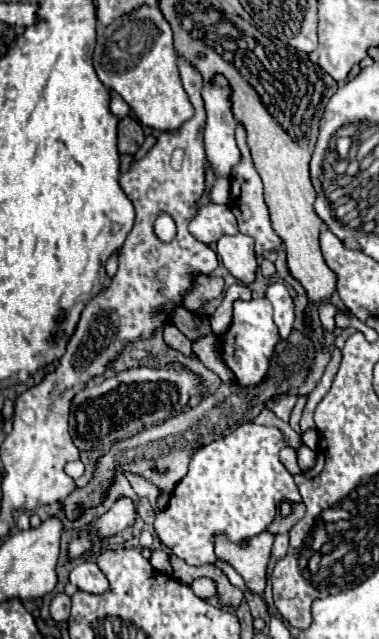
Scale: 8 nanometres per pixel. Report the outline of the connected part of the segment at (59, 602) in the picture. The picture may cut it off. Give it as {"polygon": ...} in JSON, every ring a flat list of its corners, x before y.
{"polygon":[[57,594,51,602,51,618,55,622,65,622,69,618,71,610,71,598,67,594]]}

